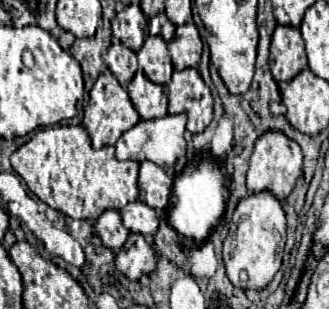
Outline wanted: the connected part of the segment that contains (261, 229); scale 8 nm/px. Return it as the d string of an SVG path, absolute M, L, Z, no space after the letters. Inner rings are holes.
M258 192L246 196L230 222L230 234L224 240L222 260L224 270L230 282L242 290L264 290L276 276L282 266L286 242L286 216L282 210L282 202L274 198L270 192Z

